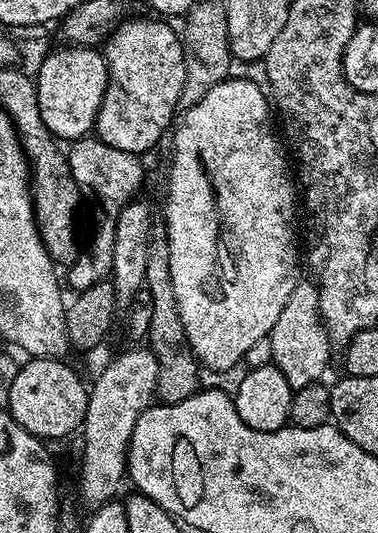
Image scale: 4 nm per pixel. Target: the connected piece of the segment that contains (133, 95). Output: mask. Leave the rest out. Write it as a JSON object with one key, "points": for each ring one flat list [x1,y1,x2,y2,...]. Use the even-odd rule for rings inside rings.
{"points":[[125,18,116,24,102,47,108,62,108,85,94,135,106,145,137,157,150,150,167,131,169,134,180,107,182,81,186,81,184,45,177,28,175,31,168,24,171,22,151,18]]}

